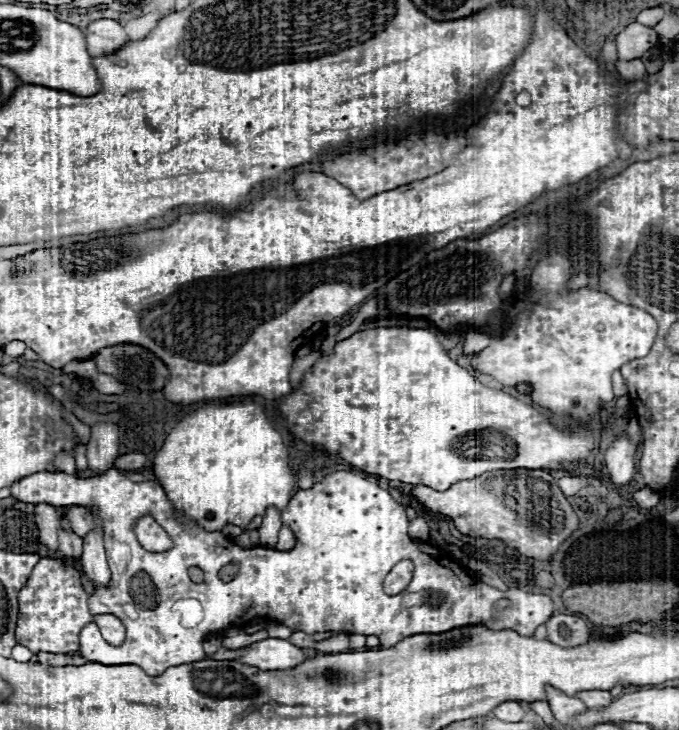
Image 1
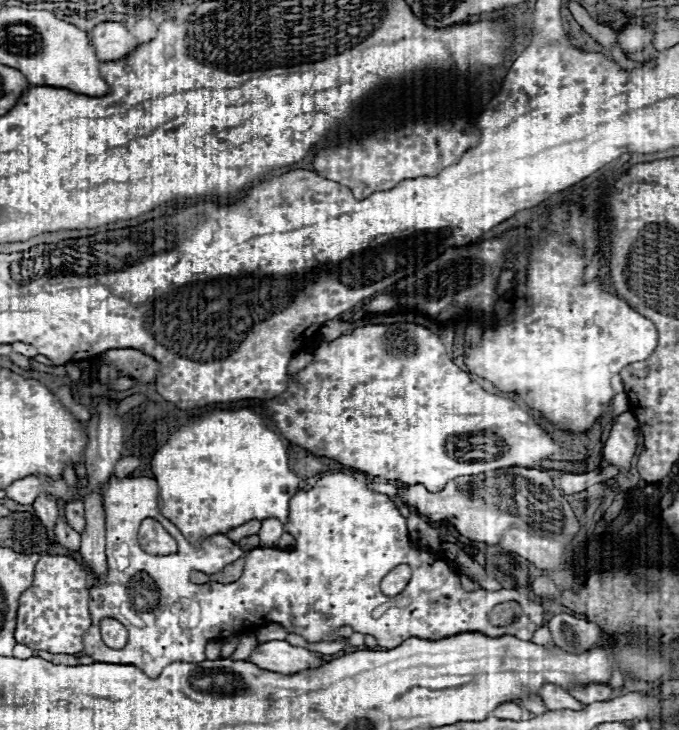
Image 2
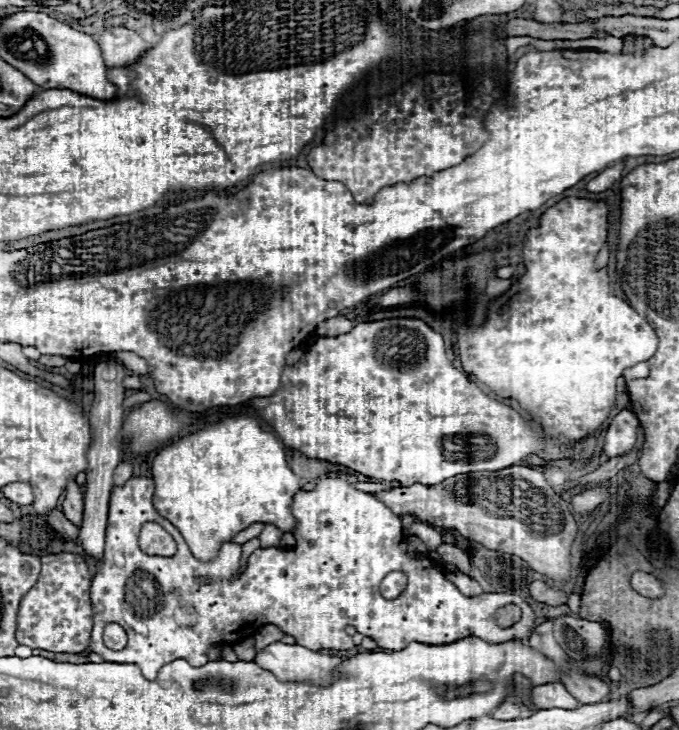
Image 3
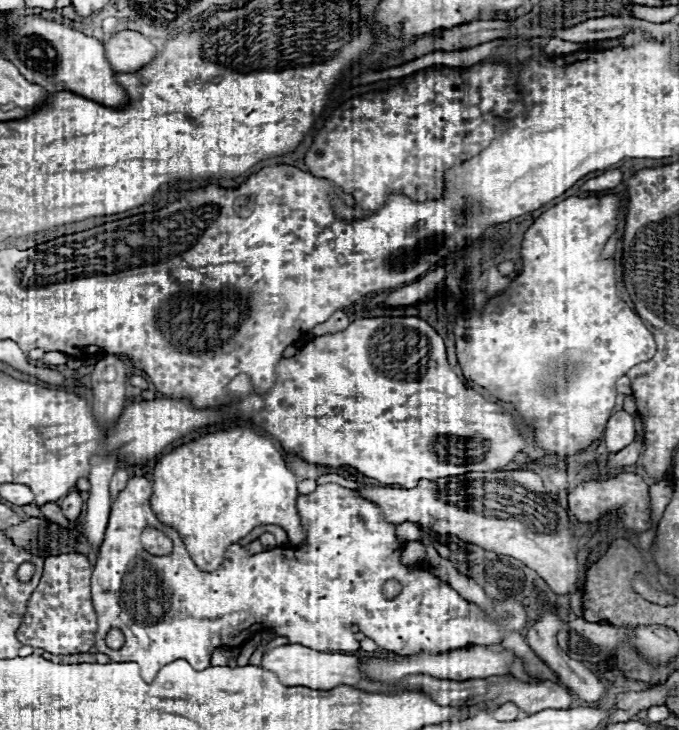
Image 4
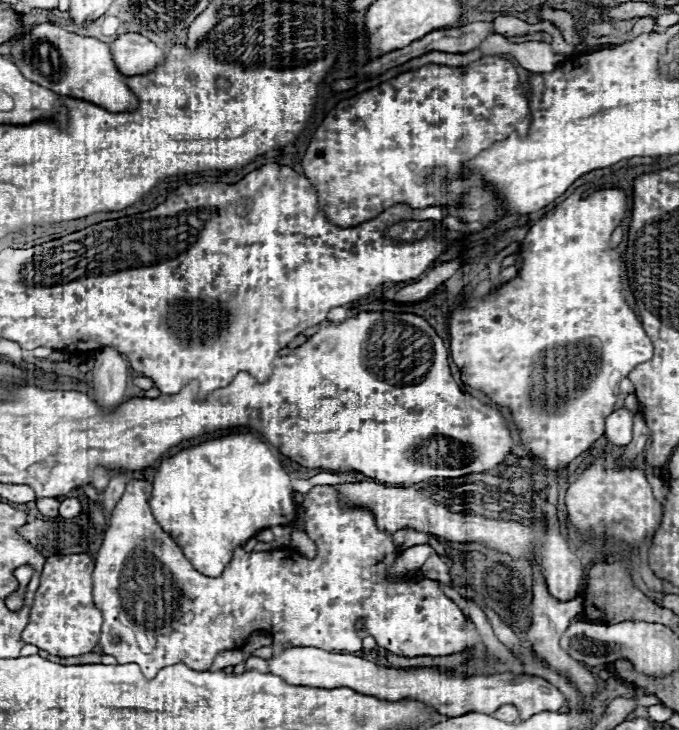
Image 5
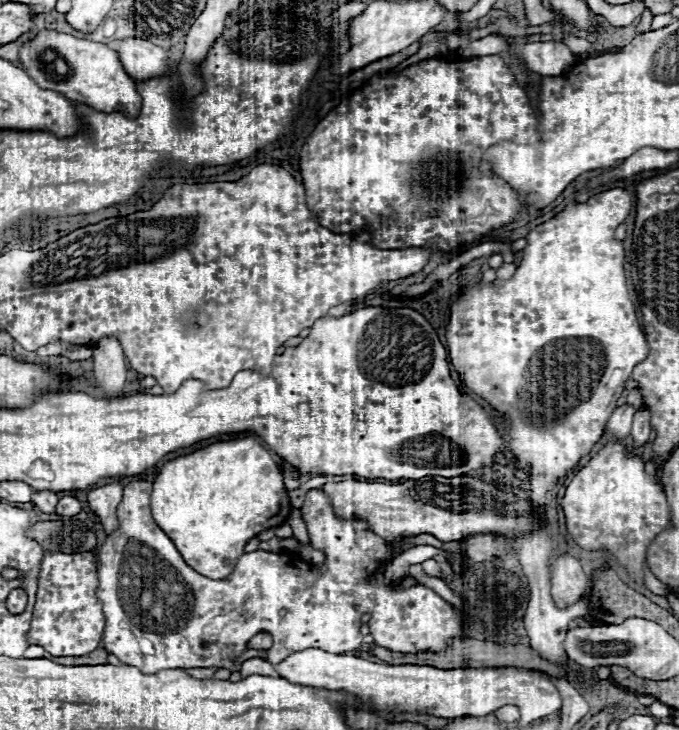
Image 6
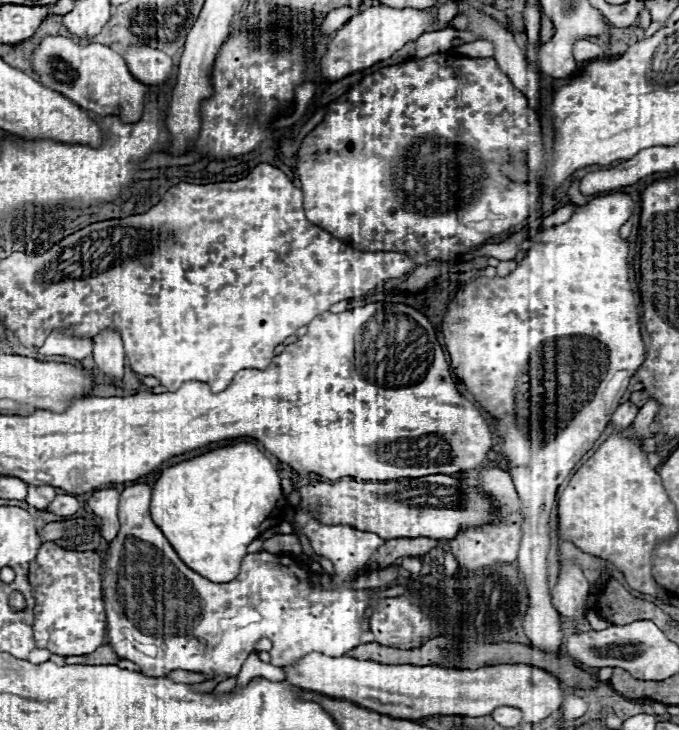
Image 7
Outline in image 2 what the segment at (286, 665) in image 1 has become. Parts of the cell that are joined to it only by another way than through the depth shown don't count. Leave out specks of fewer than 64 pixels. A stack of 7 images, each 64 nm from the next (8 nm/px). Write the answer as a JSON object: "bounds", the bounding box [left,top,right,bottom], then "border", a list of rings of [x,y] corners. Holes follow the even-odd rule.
{"bounds":[248,640,328,674],"border":[[[272,640],[256,646],[248,662],[262,666],[262,670],[274,670],[278,674],[298,674],[298,670],[314,670],[314,666],[322,666],[328,662],[326,658],[310,652],[308,648],[292,646],[284,640]]]}

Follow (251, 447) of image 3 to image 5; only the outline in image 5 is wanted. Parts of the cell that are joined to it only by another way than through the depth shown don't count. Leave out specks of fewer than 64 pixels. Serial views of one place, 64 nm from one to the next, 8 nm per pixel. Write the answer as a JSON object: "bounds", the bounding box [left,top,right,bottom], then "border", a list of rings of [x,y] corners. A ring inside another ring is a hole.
{"bounds":[150,434,318,576],"border":[[[230,434],[162,460],[154,476],[150,508],[156,522],[178,542],[192,566],[206,576],[220,576],[234,550],[264,528],[290,526],[292,548],[306,558],[318,554],[314,542],[294,528],[296,506],[282,462],[266,442],[252,434]]]}

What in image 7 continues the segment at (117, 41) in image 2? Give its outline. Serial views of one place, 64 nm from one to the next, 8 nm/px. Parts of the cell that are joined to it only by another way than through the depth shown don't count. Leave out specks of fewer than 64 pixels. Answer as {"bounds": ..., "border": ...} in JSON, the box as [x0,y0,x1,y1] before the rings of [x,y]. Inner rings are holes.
{"bounds":[124,46,172,86],"border":[[[132,46],[124,52],[130,72],[148,86],[162,86],[172,74],[172,58],[156,48]]]}

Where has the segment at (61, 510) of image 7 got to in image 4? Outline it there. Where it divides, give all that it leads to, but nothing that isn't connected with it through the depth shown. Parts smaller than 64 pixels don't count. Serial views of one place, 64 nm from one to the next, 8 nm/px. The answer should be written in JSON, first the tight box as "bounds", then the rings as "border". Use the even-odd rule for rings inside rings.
{"bounds":[62,490,82,520],"border":[[[72,490],[66,498],[64,498],[64,508],[62,508],[62,512],[64,512],[64,516],[68,518],[68,520],[76,520],[78,516],[80,516],[80,510],[82,510],[82,498],[80,498],[80,494],[76,492],[76,490]]]}

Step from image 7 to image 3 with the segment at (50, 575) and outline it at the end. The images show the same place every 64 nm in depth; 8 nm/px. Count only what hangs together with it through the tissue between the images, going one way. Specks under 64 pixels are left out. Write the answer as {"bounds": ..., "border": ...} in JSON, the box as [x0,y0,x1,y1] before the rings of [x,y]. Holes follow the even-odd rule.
{"bounds":[16,554,94,654],"border":[[[48,554],[42,556],[42,572],[36,586],[24,596],[18,612],[16,640],[30,648],[48,652],[80,654],[90,646],[94,626],[90,606],[90,570],[80,554]]]}

